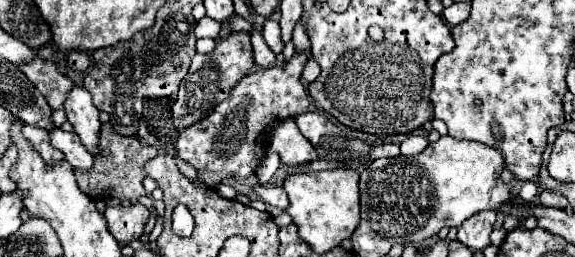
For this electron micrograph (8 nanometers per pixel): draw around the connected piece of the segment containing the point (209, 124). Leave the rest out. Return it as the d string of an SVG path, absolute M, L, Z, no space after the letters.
M294 55L288 63L258 69L240 79L230 95L202 121L178 135L178 155L188 161L198 177L194 183L214 189L230 177L250 177L266 157L272 129L284 119L294 119L308 111L308 93L302 85L306 55Z

